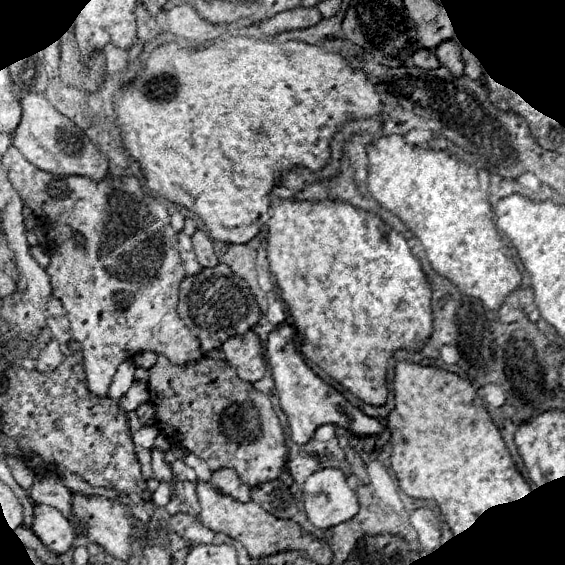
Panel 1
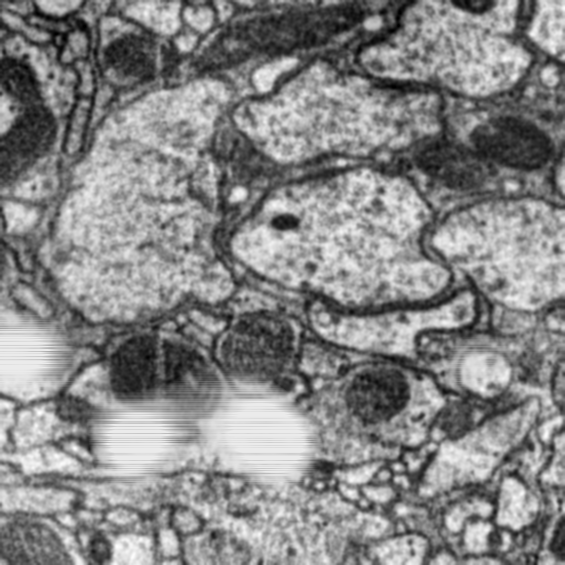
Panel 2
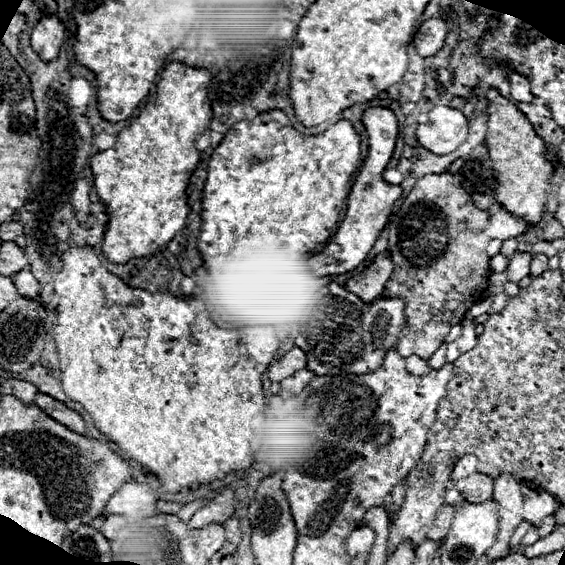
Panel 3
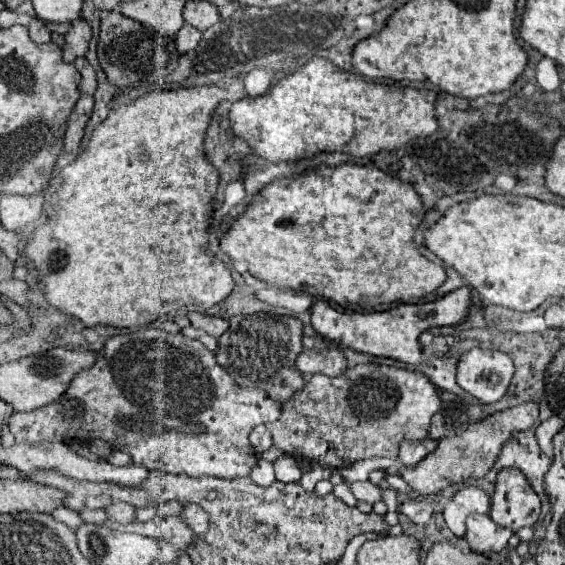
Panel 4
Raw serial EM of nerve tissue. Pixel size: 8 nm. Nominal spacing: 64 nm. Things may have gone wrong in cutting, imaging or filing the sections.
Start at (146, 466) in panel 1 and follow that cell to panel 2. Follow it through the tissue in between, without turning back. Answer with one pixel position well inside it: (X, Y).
(348, 493)

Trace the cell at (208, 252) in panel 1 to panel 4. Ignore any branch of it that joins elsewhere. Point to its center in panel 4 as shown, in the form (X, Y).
(216, 327)

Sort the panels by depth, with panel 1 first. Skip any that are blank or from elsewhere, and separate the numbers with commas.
1, 4, 2, 3

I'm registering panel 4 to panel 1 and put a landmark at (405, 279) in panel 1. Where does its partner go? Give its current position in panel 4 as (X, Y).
(353, 182)

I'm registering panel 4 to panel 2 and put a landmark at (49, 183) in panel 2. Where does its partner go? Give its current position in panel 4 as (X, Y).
(49, 183)

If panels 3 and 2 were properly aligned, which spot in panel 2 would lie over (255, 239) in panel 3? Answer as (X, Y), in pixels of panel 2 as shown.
(312, 241)

